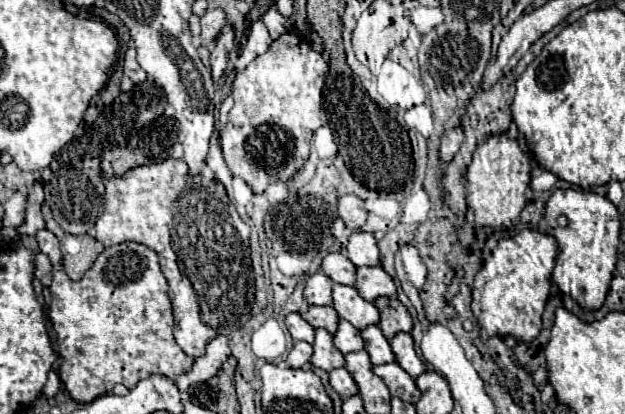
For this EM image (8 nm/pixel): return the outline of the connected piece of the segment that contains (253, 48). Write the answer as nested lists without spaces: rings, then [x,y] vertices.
[[[256,21],[256,23],[252,25],[252,31],[250,31],[250,35],[248,35],[248,43],[244,45],[244,51],[240,53],[238,61],[234,63],[236,73],[240,73],[256,55],[264,53],[264,51],[270,47],[270,43],[272,43],[272,39],[270,39],[270,35],[268,35],[268,29],[264,27],[262,21]]]

